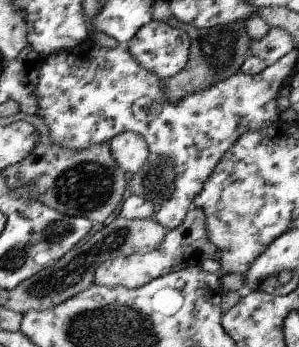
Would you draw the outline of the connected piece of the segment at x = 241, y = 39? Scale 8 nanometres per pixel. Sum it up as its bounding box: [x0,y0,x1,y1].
[161,21,250,104]

